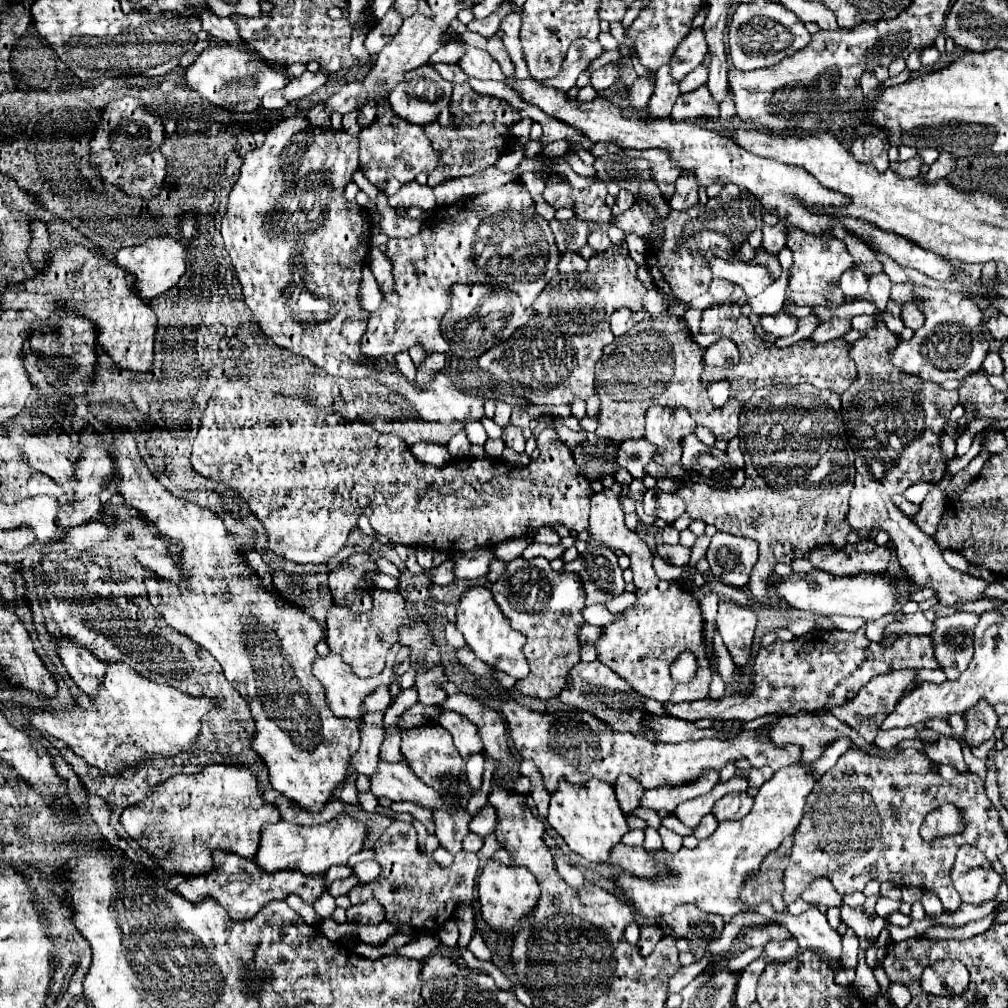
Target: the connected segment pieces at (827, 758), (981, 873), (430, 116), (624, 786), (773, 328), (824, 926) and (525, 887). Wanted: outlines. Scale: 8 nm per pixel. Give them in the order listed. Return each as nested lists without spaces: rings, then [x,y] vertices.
[[[842,737],[842,739],[838,739],[838,741],[834,741],[826,751],[824,751],[824,755],[818,759],[818,761],[814,761],[814,775],[816,775],[816,779],[820,779],[820,775],[822,773],[826,773],[836,761],[838,761],[838,757],[842,755],[842,753],[846,753],[848,749],[852,749],[852,739],[848,739],[848,737]]]
[[[962,845],[958,849],[950,875],[954,887],[960,889],[958,893],[962,901],[974,905],[994,899],[1002,883],[1002,877],[994,871],[994,867],[986,861],[986,857],[970,845]]]
[[[432,67],[406,73],[400,85],[388,95],[388,103],[398,117],[412,123],[430,123],[450,103],[452,83],[442,79]]]
[[[622,775],[616,783],[616,799],[620,801],[620,807],[622,811],[628,815],[628,813],[634,813],[634,809],[640,805],[640,799],[644,795],[644,787],[640,785],[640,781],[632,779],[632,777],[626,777]]]
[[[778,311],[774,315],[760,315],[760,327],[774,337],[784,337],[784,335],[792,335],[798,329],[798,317],[786,313],[786,311]]]
[[[762,903],[762,905],[754,907],[754,911],[784,925],[798,939],[800,949],[820,953],[820,957],[830,961],[836,971],[844,969],[840,935],[836,929],[830,927],[826,915],[824,913],[820,915],[818,909],[810,909],[802,915],[790,915],[788,911],[776,913],[770,903]]]
[[[488,861],[478,877],[478,901],[480,901],[480,917],[482,921],[494,929],[496,933],[502,933],[506,937],[514,935],[514,927],[530,915],[540,899],[540,885],[532,873],[524,867],[506,867],[496,861]]]

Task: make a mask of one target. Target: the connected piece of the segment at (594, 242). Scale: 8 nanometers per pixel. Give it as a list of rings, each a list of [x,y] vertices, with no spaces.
[[[592,231],[588,235],[588,245],[592,249],[596,249],[596,251],[606,251],[608,245],[610,245],[610,239],[608,239],[608,235],[604,231]]]

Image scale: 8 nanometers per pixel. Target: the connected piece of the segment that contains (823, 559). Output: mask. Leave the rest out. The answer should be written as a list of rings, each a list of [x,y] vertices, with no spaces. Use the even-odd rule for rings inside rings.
[[[864,541],[860,545],[844,547],[842,551],[832,549],[818,549],[810,553],[810,563],[816,565],[822,571],[828,571],[832,575],[856,575],[856,573],[868,573],[868,571],[886,571],[890,565],[890,547],[888,545],[876,545],[874,541]]]

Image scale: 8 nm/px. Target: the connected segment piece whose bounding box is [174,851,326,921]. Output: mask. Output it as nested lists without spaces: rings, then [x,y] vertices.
[[[214,851],[212,861],[214,861],[212,871],[208,871],[204,875],[188,877],[174,889],[176,889],[176,893],[180,893],[184,899],[188,899],[192,903],[200,903],[208,897],[216,899],[226,909],[226,913],[236,921],[254,917],[260,909],[264,909],[264,905],[268,905],[274,899],[286,899],[290,893],[300,895],[306,903],[314,903],[326,891],[322,875],[308,877],[308,875],[302,875],[296,871],[280,871],[280,873],[268,875],[262,869],[258,869],[252,859],[244,859],[244,857],[228,853],[228,851]]]

